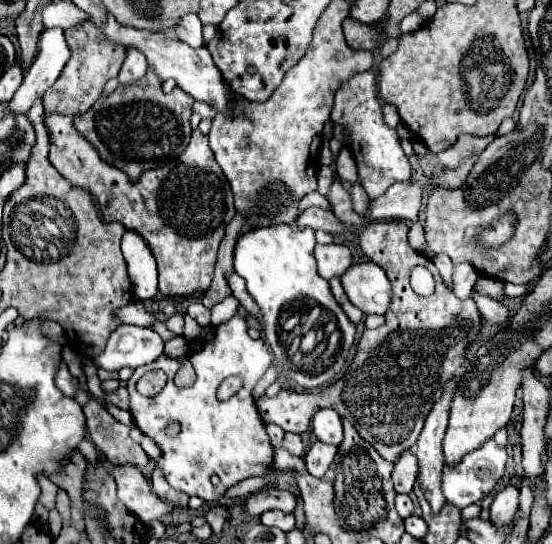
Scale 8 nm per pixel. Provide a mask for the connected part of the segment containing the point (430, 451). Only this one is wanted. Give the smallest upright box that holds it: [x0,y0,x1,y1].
[412,379,456,513]

